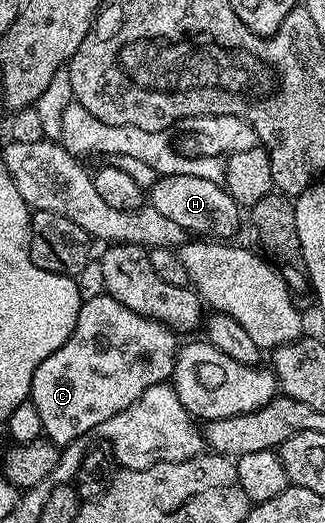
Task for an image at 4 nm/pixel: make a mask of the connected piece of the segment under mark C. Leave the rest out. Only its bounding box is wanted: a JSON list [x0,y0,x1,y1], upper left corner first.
[29,293,179,448]

